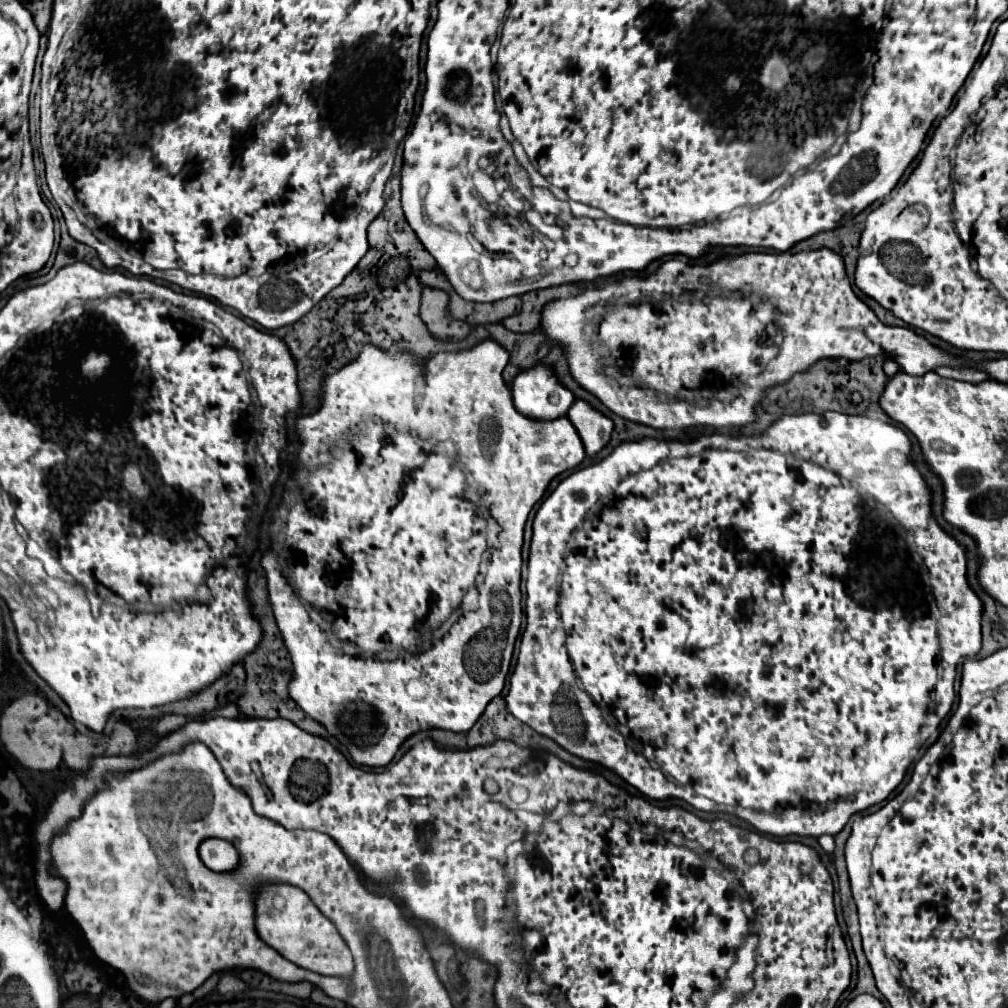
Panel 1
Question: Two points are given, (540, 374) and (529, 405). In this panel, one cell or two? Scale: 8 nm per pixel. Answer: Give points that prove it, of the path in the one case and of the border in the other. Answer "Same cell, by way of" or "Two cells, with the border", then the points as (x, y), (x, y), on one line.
Same cell, by way of (530, 378)

